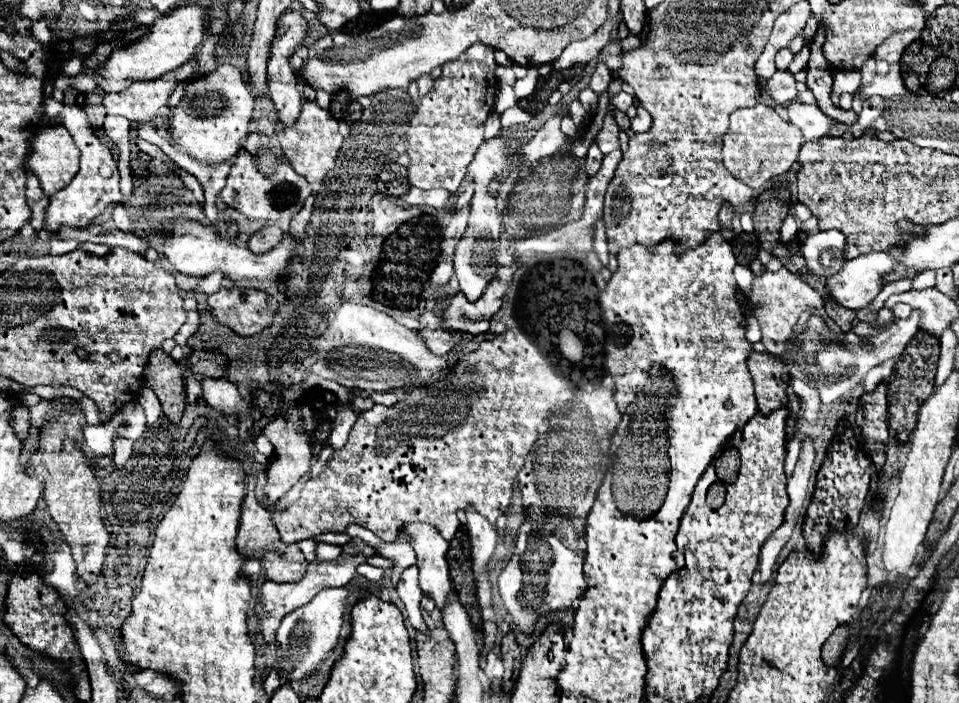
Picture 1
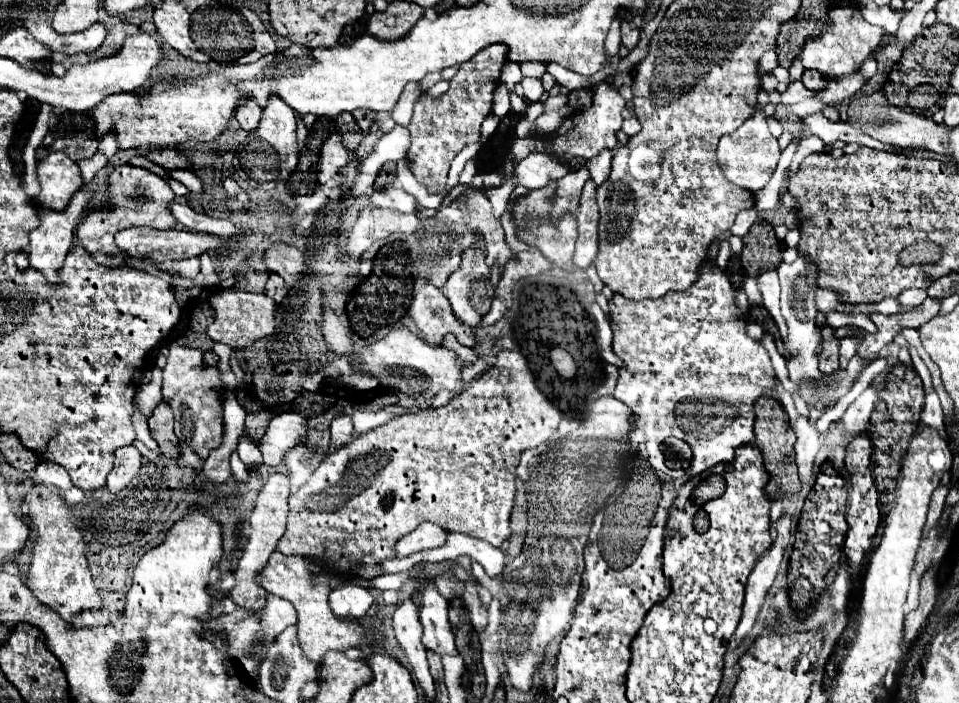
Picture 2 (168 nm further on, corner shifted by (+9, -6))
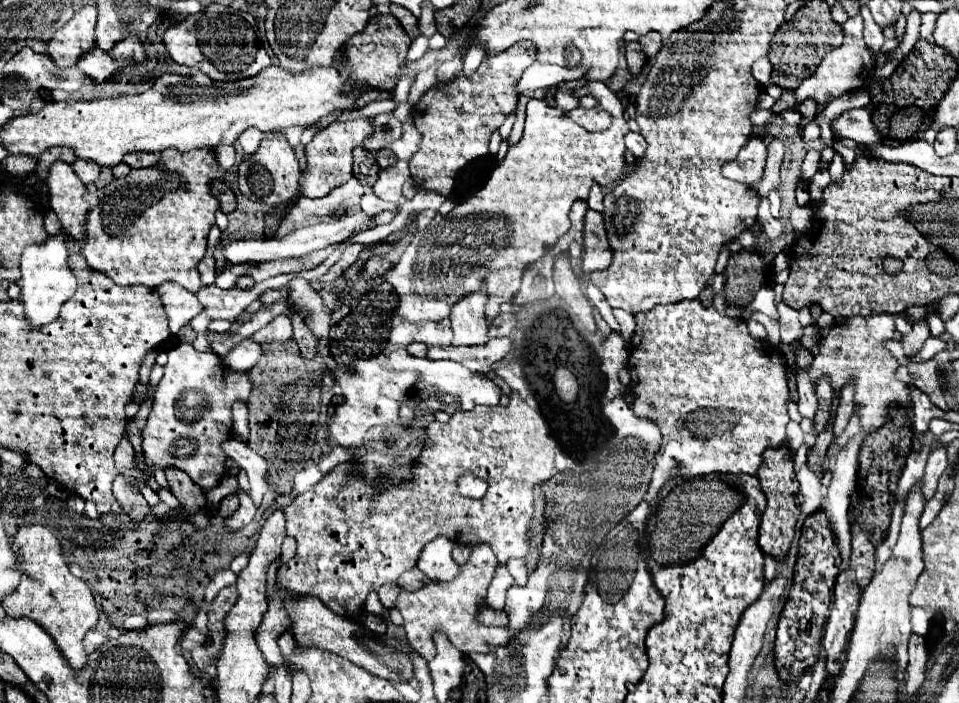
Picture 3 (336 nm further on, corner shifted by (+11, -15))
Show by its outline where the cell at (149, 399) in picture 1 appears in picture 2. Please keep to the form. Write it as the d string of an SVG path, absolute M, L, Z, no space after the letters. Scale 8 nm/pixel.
M134 410L134 412L132 412L132 426L134 426L136 438L138 438L140 442L144 442L150 450L158 450L156 440L150 436L150 430L148 430L148 424L146 424L146 416L144 416L140 410Z

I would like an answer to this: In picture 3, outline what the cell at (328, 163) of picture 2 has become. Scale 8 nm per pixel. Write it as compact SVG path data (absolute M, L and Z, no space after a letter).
M358 117L350 121L336 121L326 129L318 131L314 139L306 145L306 171L300 177L300 187L304 197L326 197L334 187L344 185L352 177L352 151L354 147L362 145L366 137L374 133L372 117Z

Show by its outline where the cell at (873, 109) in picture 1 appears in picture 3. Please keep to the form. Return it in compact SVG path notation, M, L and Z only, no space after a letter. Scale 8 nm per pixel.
M828 169L818 171L818 173L812 177L812 181L810 181L810 203L812 203L812 205L818 205L818 203L822 201L822 191L824 191L830 183L832 183L832 181L830 181Z

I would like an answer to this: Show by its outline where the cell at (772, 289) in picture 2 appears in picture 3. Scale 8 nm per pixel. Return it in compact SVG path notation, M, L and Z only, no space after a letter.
M796 369L794 373L796 373L796 379L798 379L798 393L800 393L798 407L800 407L800 415L806 417L806 419L814 419L818 401L816 401L816 395L812 393L814 389L810 387L808 373L806 373L806 369Z

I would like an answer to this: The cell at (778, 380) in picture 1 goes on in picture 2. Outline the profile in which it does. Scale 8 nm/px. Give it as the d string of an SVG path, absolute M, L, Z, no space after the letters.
M758 398L754 404L756 410L756 424L754 424L754 432L756 432L756 446L764 456L764 468L770 474L770 482L768 482L768 496L774 498L774 490L780 488L782 492L796 492L800 488L798 482L798 472L796 472L796 464L794 464L794 442L796 436L790 430L790 422L788 422L788 414L784 412L782 404L774 398Z

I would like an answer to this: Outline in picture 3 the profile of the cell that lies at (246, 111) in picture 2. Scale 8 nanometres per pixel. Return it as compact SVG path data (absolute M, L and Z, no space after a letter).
M252 127L252 129L244 131L244 133L238 137L238 143L240 143L240 147L242 147L242 151L244 151L246 155L252 155L252 153L256 153L262 137L264 137L264 133Z

